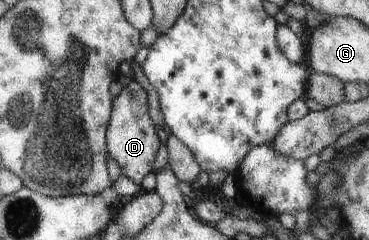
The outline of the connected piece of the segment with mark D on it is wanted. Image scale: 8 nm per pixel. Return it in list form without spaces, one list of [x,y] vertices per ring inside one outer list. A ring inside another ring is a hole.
[[[133,77],[125,82],[119,95],[112,98],[105,141],[107,155],[119,165],[120,175],[123,177],[140,185],[143,177],[154,171],[153,163],[159,147],[159,139],[147,113],[147,93],[137,81],[133,80]]]

